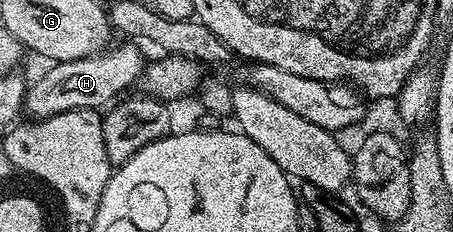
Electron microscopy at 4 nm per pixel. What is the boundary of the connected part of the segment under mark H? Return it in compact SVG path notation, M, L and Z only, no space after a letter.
M132 42L122 43L124 44L120 46L111 45L104 51L86 58L55 63L43 79L25 89L23 107L25 113L28 112L29 117L33 119L44 119L72 109L95 108L98 110L107 107L122 94L120 92L135 81L136 83L139 81L146 67L146 60L143 60L141 52L136 48L138 46Z

